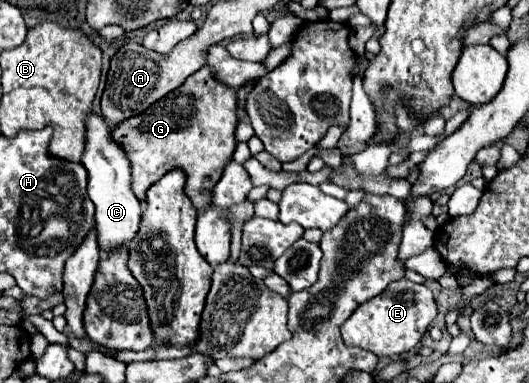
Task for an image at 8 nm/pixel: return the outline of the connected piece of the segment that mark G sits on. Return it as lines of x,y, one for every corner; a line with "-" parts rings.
203,66
201,70
191,74
185,80
183,86
169,92
165,98
161,98
149,110
145,110
145,114
137,114
137,116
127,118
125,122
117,124
113,128
113,138
117,138
117,142
121,142
121,146
125,146
125,154
129,154
131,176
133,176
131,190
139,198
139,202
145,200
147,190
157,180
161,180
163,174
177,168
177,170
183,170
185,176
187,176
185,194
193,202
193,206
197,210
209,208
211,198
213,198
213,186
219,182
219,178
223,174
223,168
225,168
225,164
229,162
229,158
233,156
233,150
235,150
235,126
237,126
235,110
237,110
235,90
217,82
211,74
211,68

